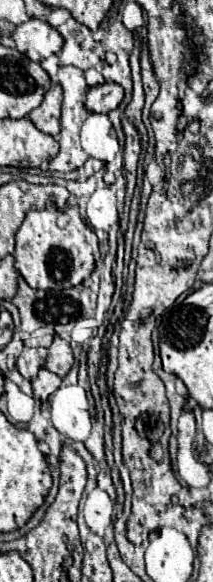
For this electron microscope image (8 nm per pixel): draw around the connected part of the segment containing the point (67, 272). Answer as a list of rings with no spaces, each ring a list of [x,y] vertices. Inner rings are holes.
[[[78,207],[68,211],[28,211],[22,227],[16,233],[16,269],[32,289],[66,289],[80,285],[90,277],[98,251],[98,237],[78,213]]]

